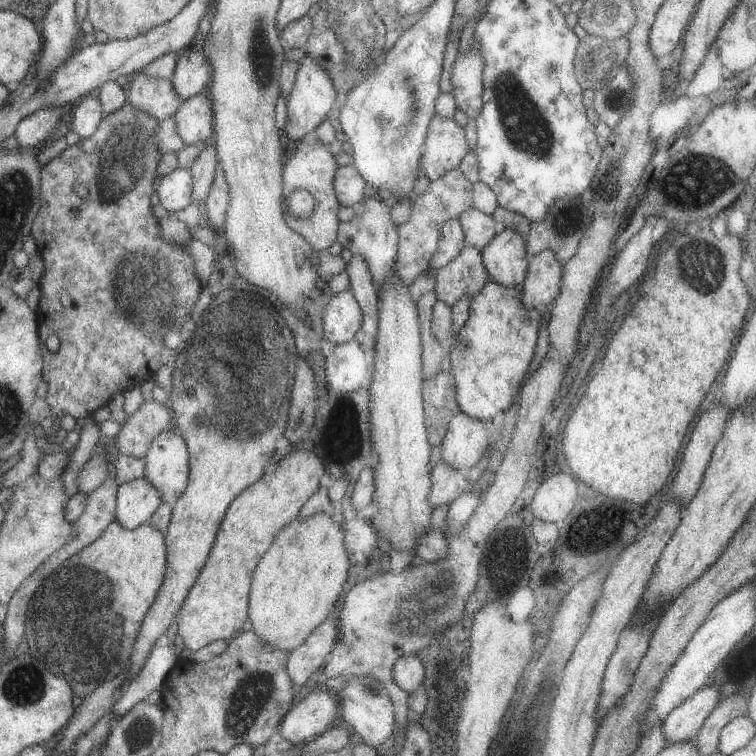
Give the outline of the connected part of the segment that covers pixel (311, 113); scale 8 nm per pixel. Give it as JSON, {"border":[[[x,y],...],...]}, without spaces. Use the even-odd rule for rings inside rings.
{"border":[[[305,54],[297,62],[297,76],[285,102],[287,102],[287,124],[283,130],[283,142],[293,140],[297,144],[299,140],[307,140],[313,134],[313,130],[333,112],[333,106],[337,102],[337,92],[331,78],[327,76],[327,70],[315,64],[315,60]]]}

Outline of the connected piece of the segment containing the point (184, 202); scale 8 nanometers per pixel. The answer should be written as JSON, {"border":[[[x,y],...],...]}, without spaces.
{"border":[[[173,170],[155,182],[157,202],[169,216],[191,204],[191,190],[193,180],[189,170]]]}

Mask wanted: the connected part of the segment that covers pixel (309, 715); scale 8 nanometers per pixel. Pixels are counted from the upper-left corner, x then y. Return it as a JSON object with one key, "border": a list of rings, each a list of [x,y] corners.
{"border":[[[313,690],[301,702],[295,704],[293,712],[287,712],[281,724],[277,726],[279,736],[291,742],[293,746],[305,744],[317,738],[327,728],[339,722],[339,698],[331,692]]]}

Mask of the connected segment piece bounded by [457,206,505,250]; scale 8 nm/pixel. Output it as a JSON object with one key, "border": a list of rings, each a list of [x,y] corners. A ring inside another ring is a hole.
{"border":[[[473,206],[469,210],[465,210],[457,220],[461,222],[461,228],[463,228],[465,248],[483,250],[499,232],[505,230],[505,226],[495,222],[493,216],[487,216]]]}

